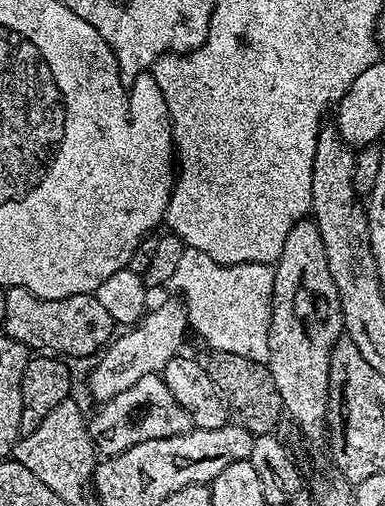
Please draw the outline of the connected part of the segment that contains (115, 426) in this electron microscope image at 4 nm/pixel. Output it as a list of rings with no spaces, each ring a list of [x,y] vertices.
[[[159,374],[141,378],[141,382],[133,382],[129,390],[121,390],[121,394],[102,401],[98,407],[99,413],[90,417],[89,431],[96,449],[104,457],[117,456],[129,446],[137,446],[137,442],[185,434],[193,426],[189,414],[185,414],[185,406],[181,406],[181,402],[173,398],[169,386],[165,386],[163,377]]]

